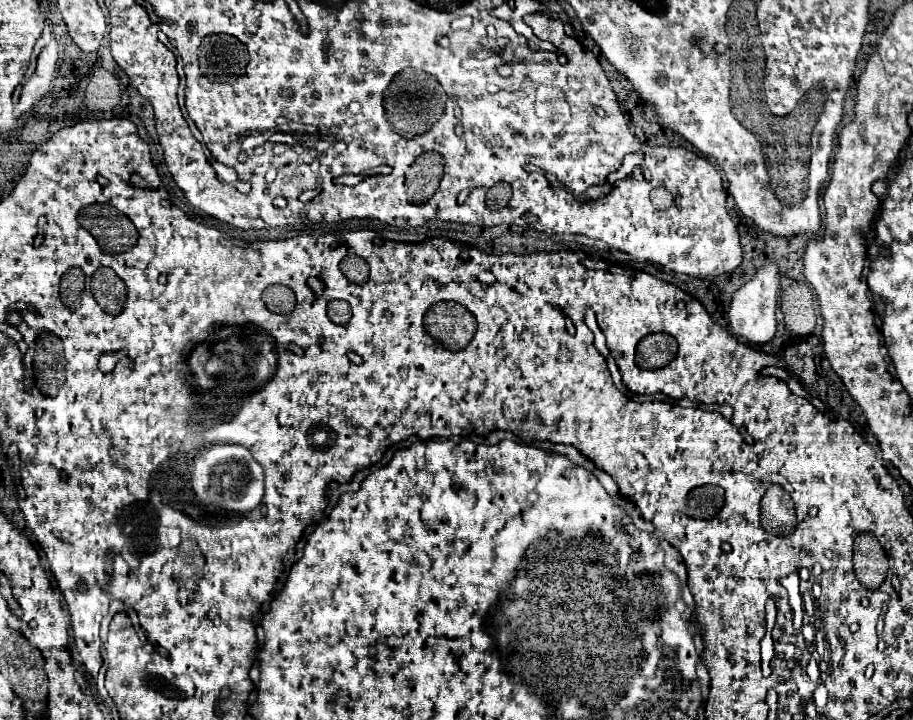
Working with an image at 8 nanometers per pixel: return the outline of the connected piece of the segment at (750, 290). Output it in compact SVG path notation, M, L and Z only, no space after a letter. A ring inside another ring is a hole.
M768 260L752 280L748 280L732 298L728 310L728 322L736 336L746 338L752 344L766 344L776 334L776 306L778 306L778 290L780 290L782 272L774 260Z

